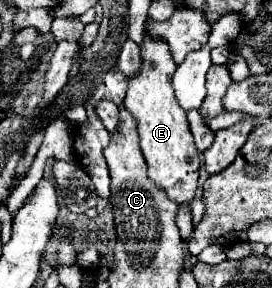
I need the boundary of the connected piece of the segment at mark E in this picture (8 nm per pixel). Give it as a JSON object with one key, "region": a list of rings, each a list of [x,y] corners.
{"region":[[[144,33],[144,41],[140,45],[142,65],[140,71],[128,79],[128,91],[124,97],[124,107],[138,123],[140,147],[142,155],[148,163],[148,175],[154,183],[158,183],[172,201],[188,203],[196,195],[198,187],[198,151],[194,147],[194,137],[188,129],[186,111],[180,107],[174,87],[172,75],[176,71],[176,63],[170,55],[170,47],[164,39],[154,39]]]}

